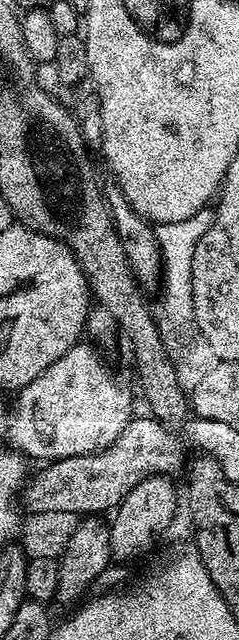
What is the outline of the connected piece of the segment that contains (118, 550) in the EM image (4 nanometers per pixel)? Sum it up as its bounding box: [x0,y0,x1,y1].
[109,475,175,565]

